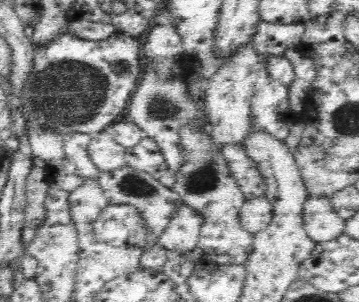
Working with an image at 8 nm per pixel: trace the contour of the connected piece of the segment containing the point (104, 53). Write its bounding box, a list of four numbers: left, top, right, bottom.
[18,29,141,139]

